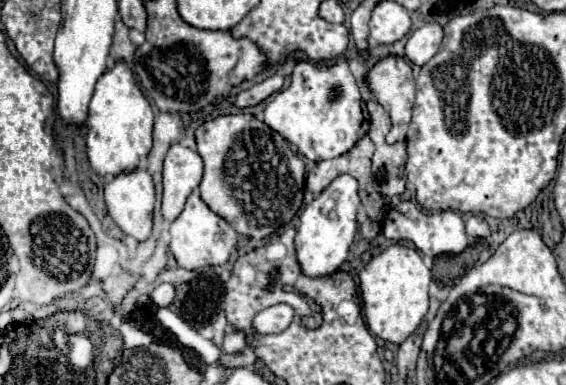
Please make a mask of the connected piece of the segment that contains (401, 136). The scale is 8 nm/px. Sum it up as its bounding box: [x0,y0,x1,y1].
[370,57,414,145]

